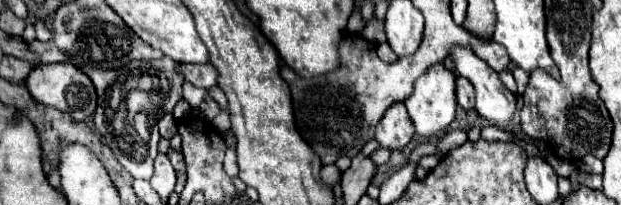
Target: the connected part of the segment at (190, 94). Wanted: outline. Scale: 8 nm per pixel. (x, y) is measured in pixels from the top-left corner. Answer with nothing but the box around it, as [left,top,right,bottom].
[182,81,208,107]

